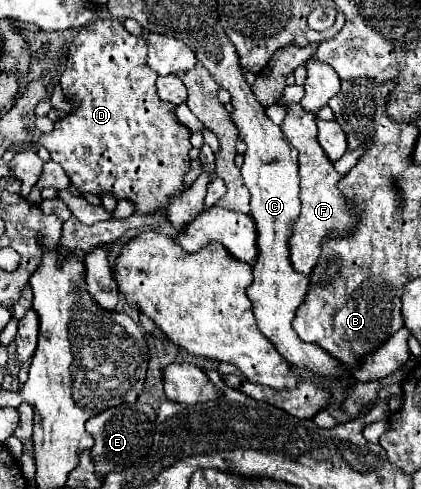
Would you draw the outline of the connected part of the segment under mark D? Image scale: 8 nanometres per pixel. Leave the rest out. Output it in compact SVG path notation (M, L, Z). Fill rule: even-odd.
M97 20L81 28L69 46L65 72L59 80L67 102L73 110L55 122L53 132L39 136L39 146L45 146L51 160L61 164L71 184L81 194L111 194L117 200L135 204L135 214L149 214L159 208L169 208L171 196L185 190L183 178L191 170L191 132L179 124L175 104L157 98L157 74L147 66L147 42L143 36L129 34L121 20Z

